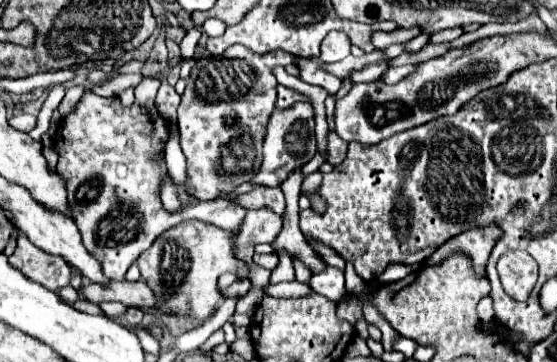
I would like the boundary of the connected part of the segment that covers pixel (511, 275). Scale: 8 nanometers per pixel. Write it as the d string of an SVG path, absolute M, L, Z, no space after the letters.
M523 250L506 252L498 260L498 274L504 290L516 300L528 300L538 279L538 264Z

